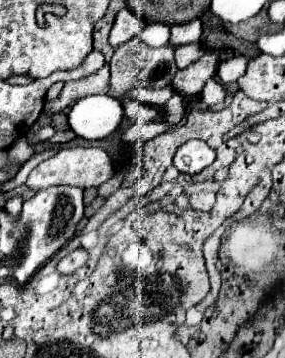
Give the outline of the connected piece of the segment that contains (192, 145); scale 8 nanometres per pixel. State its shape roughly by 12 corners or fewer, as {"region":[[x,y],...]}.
{"region":[[191,139],[175,153],[181,173],[201,173],[215,161],[215,151]]}

